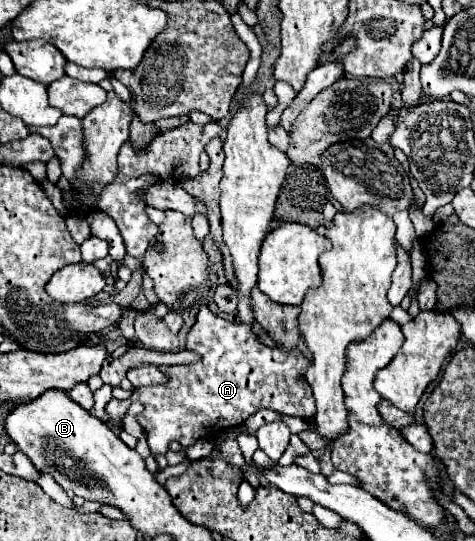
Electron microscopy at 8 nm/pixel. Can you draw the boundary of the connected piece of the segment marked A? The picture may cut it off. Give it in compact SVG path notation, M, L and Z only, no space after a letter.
M207 306L199 308L197 322L187 334L187 350L201 356L199 362L193 364L179 364L179 366L161 366L161 372L169 376L169 382L163 386L147 386L137 388L131 398L127 400L111 400L107 404L107 414L115 424L121 424L121 418L129 410L133 402L143 404L143 412L137 414L137 422L143 426L151 454L159 456L163 454L171 466L185 460L185 452L173 452L169 450L171 442L179 442L183 448L191 446L199 438L215 438L215 434L221 434L227 428L235 428L243 424L249 416L253 416L257 410L267 408L275 410L285 416L299 416L305 420L311 420L315 416L315 400L311 398L311 388L305 380L305 372L309 368L309 360L299 350L285 350L285 348L269 348L265 346L259 336L251 330L247 324L235 324L229 322L217 314L213 314Z

